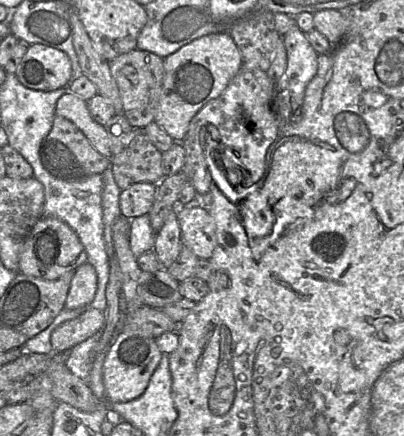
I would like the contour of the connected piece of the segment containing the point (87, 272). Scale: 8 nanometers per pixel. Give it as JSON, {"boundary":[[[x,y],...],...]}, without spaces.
{"boundary":[[[88,262],[80,265],[74,272],[65,301],[65,308],[87,307],[94,299],[97,290],[97,274]]]}

